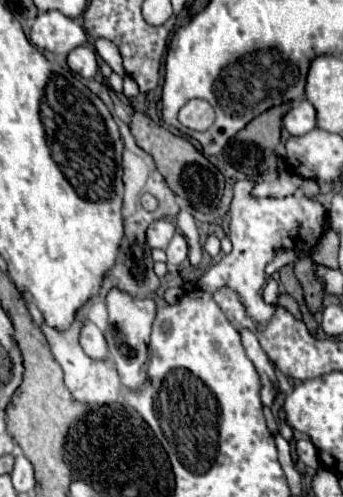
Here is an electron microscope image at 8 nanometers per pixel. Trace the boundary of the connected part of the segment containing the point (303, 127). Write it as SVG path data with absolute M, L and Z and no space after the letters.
M303 99L283 117L283 125L291 135L305 135L317 127L317 111L307 99Z

